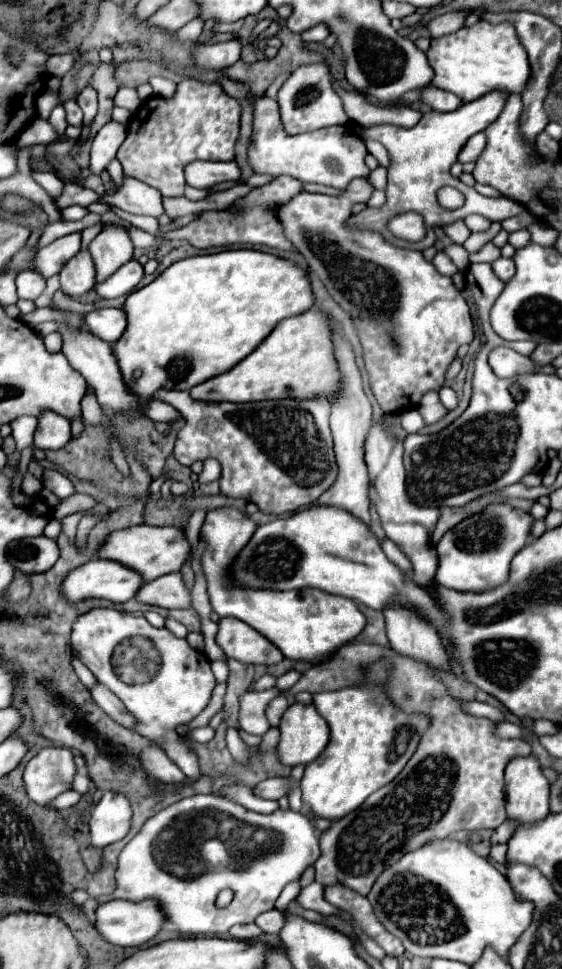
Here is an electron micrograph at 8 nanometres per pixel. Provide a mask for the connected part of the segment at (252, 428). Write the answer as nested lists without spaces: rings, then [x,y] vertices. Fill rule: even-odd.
[[[160,390],[158,398],[172,404],[186,418],[186,426],[178,432],[174,458],[182,466],[216,458],[222,464],[220,492],[234,498],[258,500],[264,514],[278,516],[310,506],[336,480],[338,468],[328,428],[330,404],[322,396],[318,400],[286,398],[248,404],[210,404],[192,400],[188,392]]]

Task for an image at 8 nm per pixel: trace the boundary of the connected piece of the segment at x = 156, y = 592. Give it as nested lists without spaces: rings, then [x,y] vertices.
[[[172,572],[142,584],[142,588],[136,592],[134,598],[142,604],[154,604],[160,608],[188,608],[190,606],[190,590],[184,586],[180,572]]]

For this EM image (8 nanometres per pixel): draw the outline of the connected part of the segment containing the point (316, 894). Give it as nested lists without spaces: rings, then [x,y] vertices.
[[[312,882],[312,884],[308,884],[306,888],[302,888],[302,892],[298,894],[298,904],[300,904],[302,908],[306,908],[306,910],[316,910],[316,912],[320,912],[320,914],[324,914],[324,916],[340,914],[340,916],[344,916],[346,920],[352,920],[350,914],[334,908],[332,904],[328,904],[328,902],[324,900],[324,888],[322,888],[322,884],[318,884],[318,882]]]

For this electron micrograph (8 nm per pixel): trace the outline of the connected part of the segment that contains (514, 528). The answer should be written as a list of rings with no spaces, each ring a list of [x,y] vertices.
[[[492,504],[490,510],[466,518],[456,528],[446,532],[436,544],[438,570],[436,580],[446,588],[456,590],[486,590],[506,582],[510,560],[530,542],[532,516],[508,504]]]

